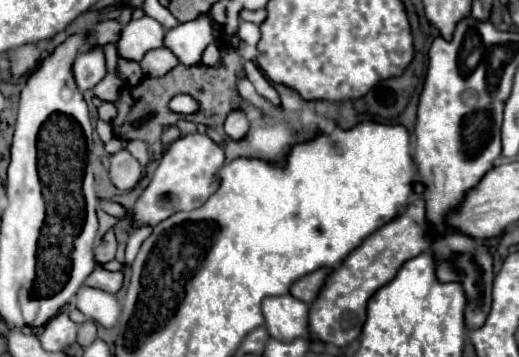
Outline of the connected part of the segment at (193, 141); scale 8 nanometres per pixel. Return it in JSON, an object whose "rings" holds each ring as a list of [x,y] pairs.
{"rings":[[[189,134],[173,142],[171,148],[161,158],[161,162],[157,164],[151,184],[143,190],[143,194],[139,196],[137,204],[131,210],[129,218],[133,220],[133,228],[139,228],[143,224],[157,226],[175,212],[195,210],[203,206],[203,202],[207,202],[207,198],[219,188],[217,170],[223,164],[225,164],[223,150],[207,134]]]}

